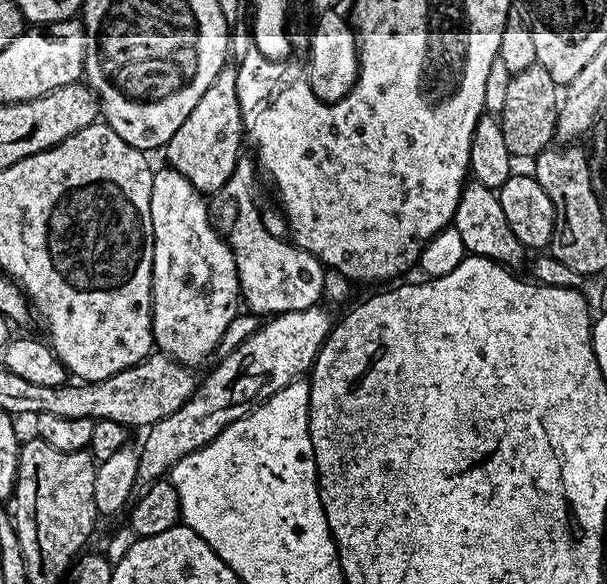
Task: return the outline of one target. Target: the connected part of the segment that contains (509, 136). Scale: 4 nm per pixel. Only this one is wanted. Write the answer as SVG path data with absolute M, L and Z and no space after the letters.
M536 65L512 74L505 96L505 106L499 113L503 138L512 158L533 159L552 144L560 98L560 88L544 67Z

